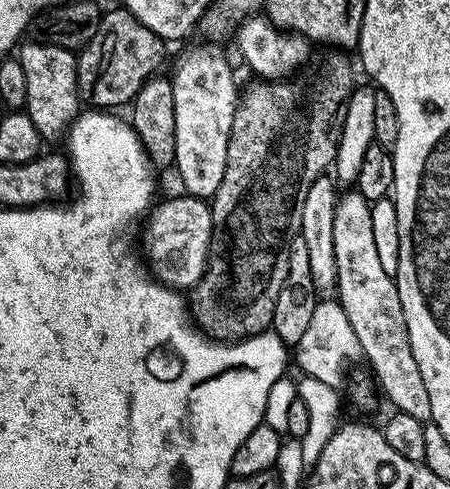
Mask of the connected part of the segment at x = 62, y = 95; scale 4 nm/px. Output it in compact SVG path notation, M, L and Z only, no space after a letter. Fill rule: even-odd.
M27 40L17 50L16 60L24 67L24 79L28 82L24 112L32 119L32 123L36 123L36 131L40 131L42 138L61 138L80 115L77 56L69 49Z

